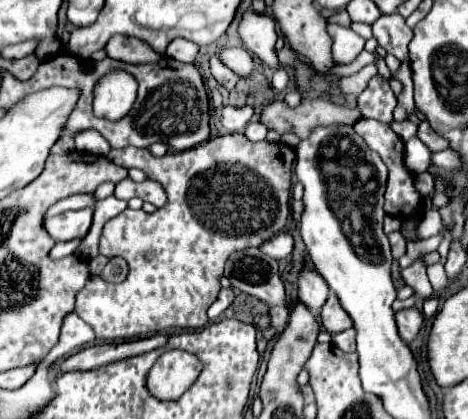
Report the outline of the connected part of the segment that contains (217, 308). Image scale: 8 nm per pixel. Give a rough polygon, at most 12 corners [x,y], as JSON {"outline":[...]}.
{"outline":[[222,288],[208,308],[208,318],[216,320],[234,300],[230,288]]}

